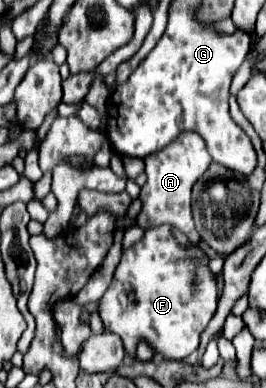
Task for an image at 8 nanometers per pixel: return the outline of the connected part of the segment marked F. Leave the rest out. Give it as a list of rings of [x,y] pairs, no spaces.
[[[168,225],[148,229],[138,243],[134,243],[130,249],[122,253],[120,265],[114,273],[112,289],[108,289],[106,297],[100,301],[100,317],[108,331],[122,337],[128,357],[136,355],[140,339],[146,339],[154,347],[154,351],[160,353],[162,357],[176,361],[186,359],[192,351],[196,351],[196,347],[200,347],[200,335],[214,317],[218,305],[216,281],[206,263],[208,257],[198,247],[192,249],[180,247],[178,241],[172,237],[172,227]]]

